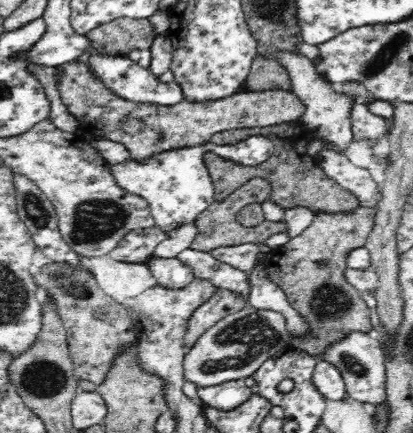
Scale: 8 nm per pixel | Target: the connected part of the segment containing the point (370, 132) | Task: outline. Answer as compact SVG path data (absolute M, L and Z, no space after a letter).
M355 100L354 107L350 111L353 135L360 141L370 141L372 144L386 135L389 119L374 115L363 100Z

